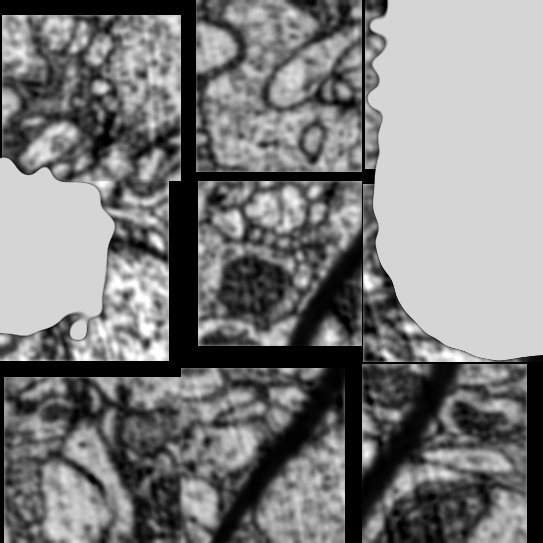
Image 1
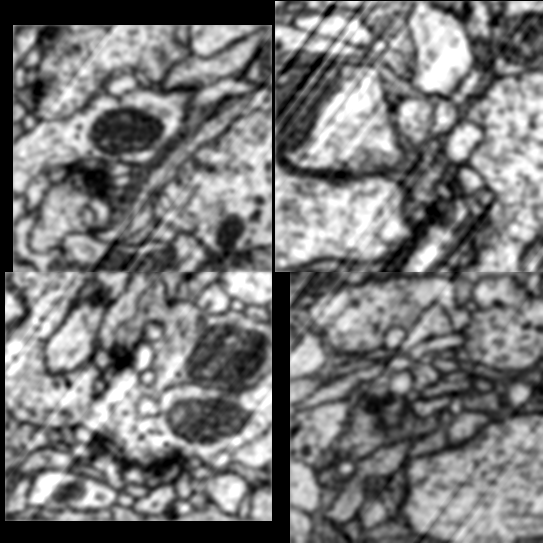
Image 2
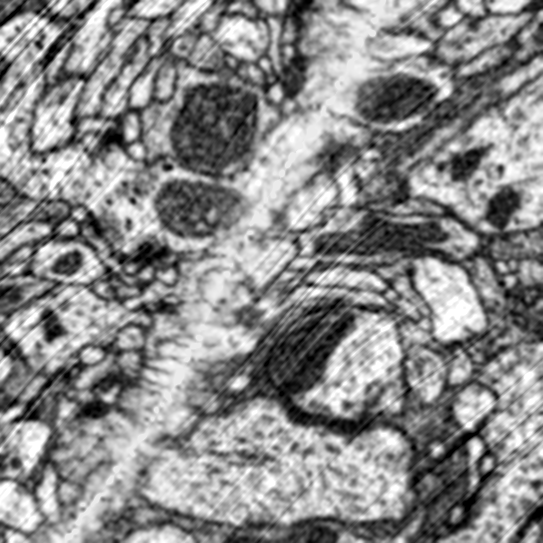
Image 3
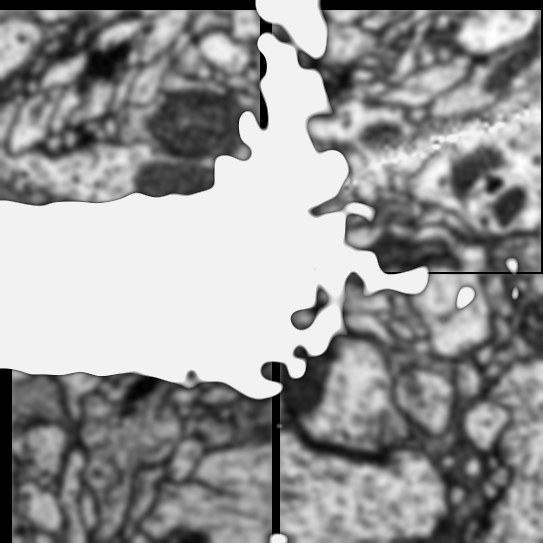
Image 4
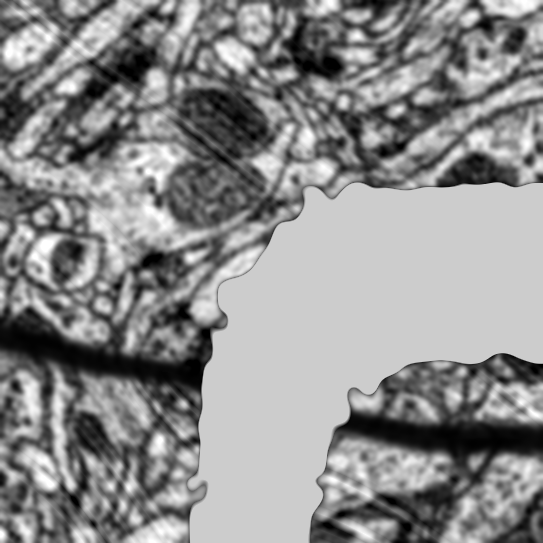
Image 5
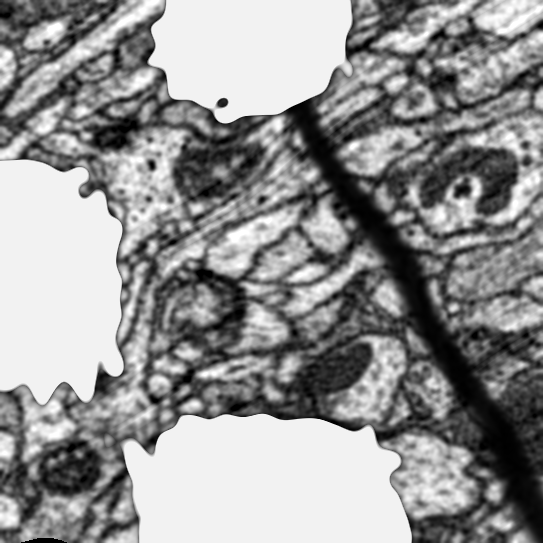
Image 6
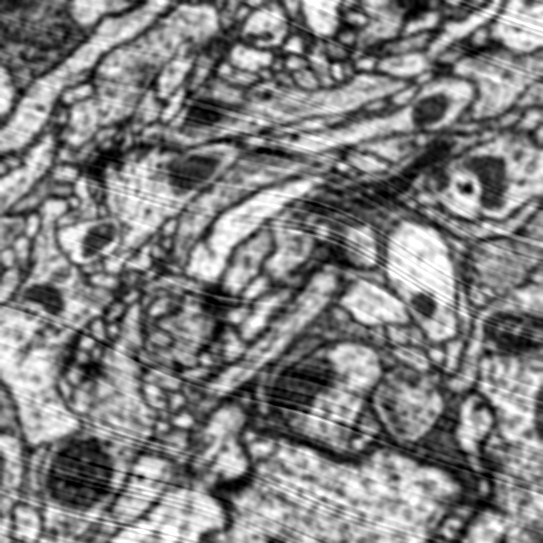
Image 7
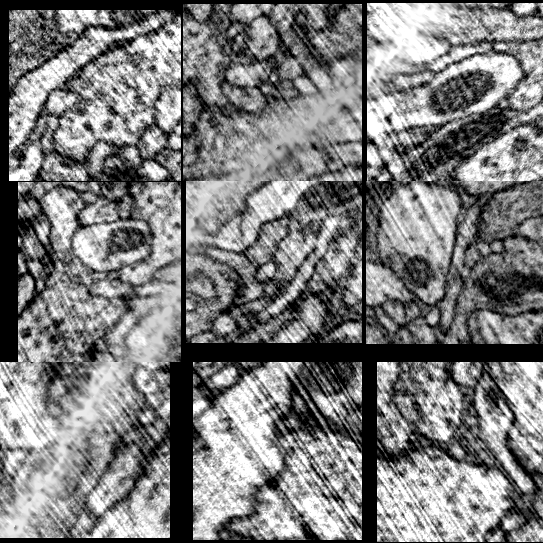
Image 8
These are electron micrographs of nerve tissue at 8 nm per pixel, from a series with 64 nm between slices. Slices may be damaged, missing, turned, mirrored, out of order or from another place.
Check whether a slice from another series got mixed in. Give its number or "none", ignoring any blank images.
none

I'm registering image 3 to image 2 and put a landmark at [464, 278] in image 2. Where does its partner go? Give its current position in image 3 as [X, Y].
[164, 312]

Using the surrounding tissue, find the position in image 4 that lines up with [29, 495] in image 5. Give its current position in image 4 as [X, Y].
[33, 539]

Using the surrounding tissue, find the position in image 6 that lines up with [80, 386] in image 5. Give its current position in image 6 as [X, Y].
[68, 429]

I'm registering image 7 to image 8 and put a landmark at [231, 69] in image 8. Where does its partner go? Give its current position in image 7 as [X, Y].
[235, 55]

